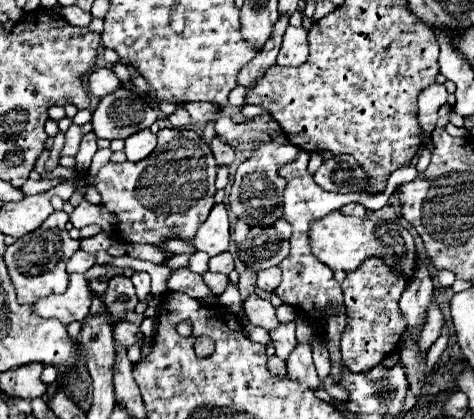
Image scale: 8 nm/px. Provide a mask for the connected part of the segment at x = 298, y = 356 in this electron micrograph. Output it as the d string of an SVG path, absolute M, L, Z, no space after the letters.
M297 344L297 348L287 358L287 374L291 380L299 380L301 384L307 384L307 388L315 390L321 382L311 358L311 346L309 344Z

